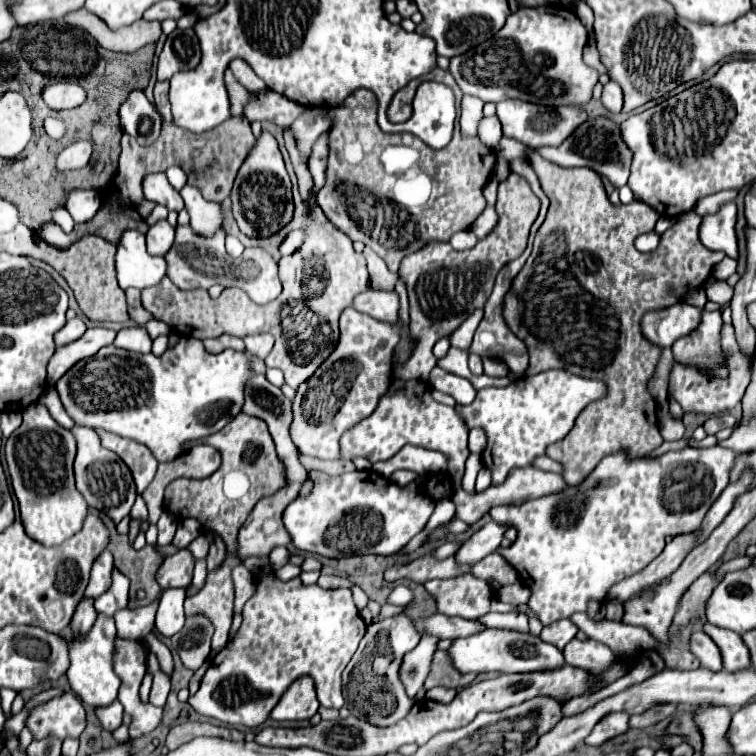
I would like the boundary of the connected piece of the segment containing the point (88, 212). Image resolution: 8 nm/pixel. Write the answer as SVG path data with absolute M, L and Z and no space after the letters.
M78 190L68 196L66 210L72 214L74 222L88 222L94 218L98 208L102 206L102 198L94 190Z

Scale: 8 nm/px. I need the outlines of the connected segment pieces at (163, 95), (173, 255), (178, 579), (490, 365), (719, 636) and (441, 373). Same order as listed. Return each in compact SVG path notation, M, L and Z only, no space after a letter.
M158 82L154 88L156 108L163 119L162 130L157 141L150 148L138 148L138 142L132 136L124 134L124 138L122 138L120 168L104 192L110 214L118 214L120 210L124 210L124 206L138 208L140 202L144 202L138 208L138 212L142 218L148 218L148 214L152 212L156 204L144 198L142 182L148 174L164 172L170 164L179 166L182 164L181 168L184 168L184 172L188 176L188 184L196 186L206 200L222 202L228 198L228 194L232 190L232 182L236 180L236 174L238 174L240 166L244 164L244 158L248 158L248 154L252 152L252 146L256 144L256 138L250 130L250 122L246 118L230 118L224 124L220 124L214 130L204 132L204 134L192 134L184 128L174 126L172 116L170 116L170 106L168 106L168 88L170 88L170 82Z
M176 226L176 242L172 250L164 256L168 262L168 276L176 286L196 286L196 288L210 288L220 284L224 288L240 288L244 290L252 302L268 304L276 300L282 292L282 284L278 278L278 264L272 260L268 252L262 248L246 248L240 258L230 258L220 244L220 238L206 240L196 236L190 226Z
M186 548L176 556L166 558L156 574L160 588L186 588L192 580L192 566L192 554Z
M484 360L484 374L488 374L488 376L506 376L508 366L504 366L504 362L498 362L498 360Z
M706 624L704 632L720 648L726 672L740 672L740 670L748 670L752 666L750 656L748 656L748 648L744 646L744 640L738 634L722 630L722 628L716 628L712 624Z
M436 366L430 374L430 384L434 390L440 390L444 394L450 394L458 404L472 404L476 398L476 390L474 386L460 376L454 376L446 370L442 370L440 366Z

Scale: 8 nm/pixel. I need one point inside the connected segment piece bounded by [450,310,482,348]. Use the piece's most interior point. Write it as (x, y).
(462, 338)

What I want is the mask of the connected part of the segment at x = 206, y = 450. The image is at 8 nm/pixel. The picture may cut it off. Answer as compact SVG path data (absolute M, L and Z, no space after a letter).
M196 444L194 448L188 450L188 454L184 452L176 460L160 464L156 478L142 492L142 496L148 504L148 512L150 512L148 524L152 524L152 526L158 524L158 518L164 512L164 508L160 508L162 506L162 494L172 480L176 480L176 478L202 480L202 478L212 476L212 472L216 472L218 468L220 468L220 452L208 444Z

